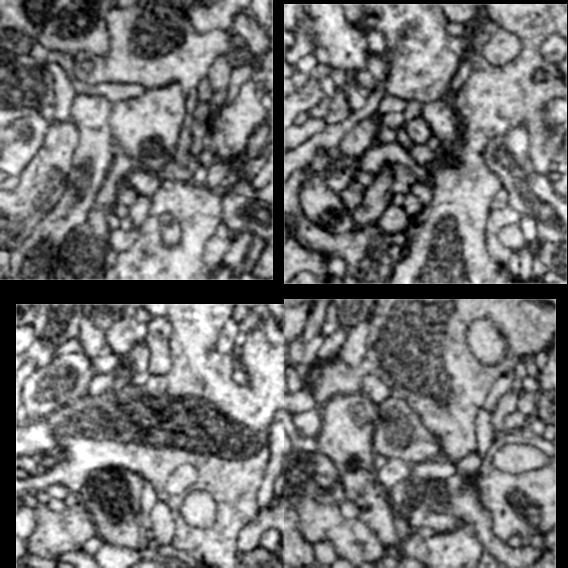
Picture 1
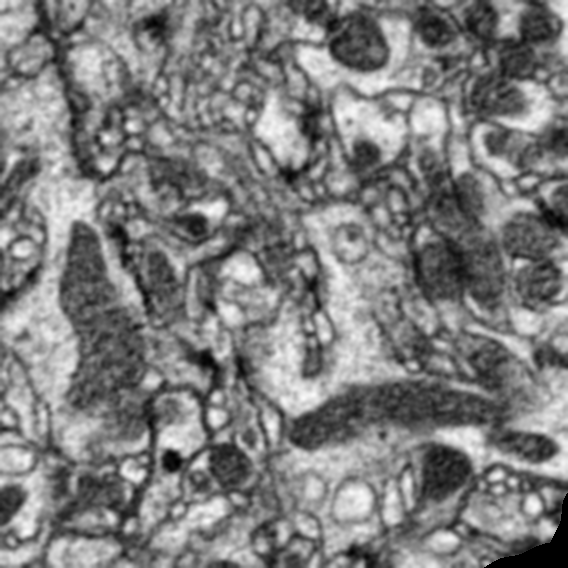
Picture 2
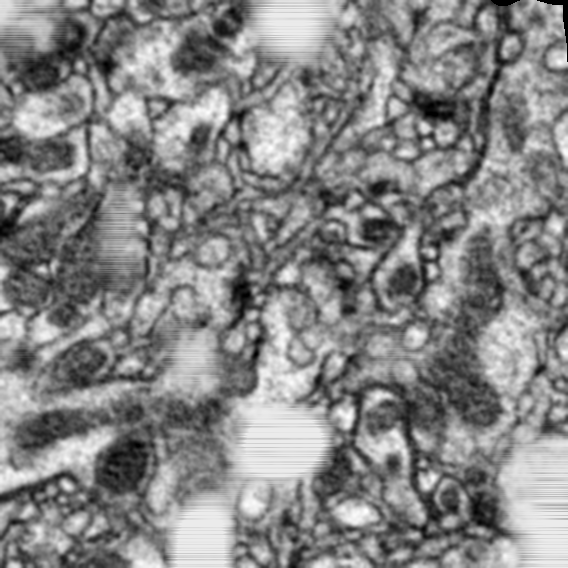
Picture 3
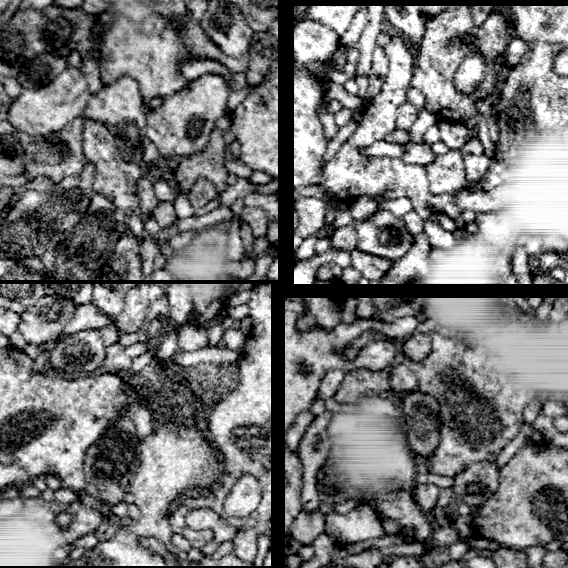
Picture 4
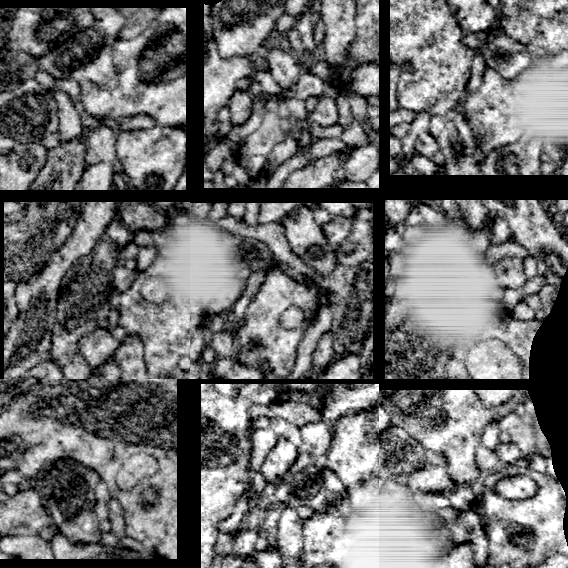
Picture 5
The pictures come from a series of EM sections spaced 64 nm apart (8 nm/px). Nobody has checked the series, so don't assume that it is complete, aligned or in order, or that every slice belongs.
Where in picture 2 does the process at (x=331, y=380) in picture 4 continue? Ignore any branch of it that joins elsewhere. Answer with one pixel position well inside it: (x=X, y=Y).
(x=220, y=342)

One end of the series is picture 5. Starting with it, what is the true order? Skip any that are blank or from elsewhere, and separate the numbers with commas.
5, 1, 2, 3, 4

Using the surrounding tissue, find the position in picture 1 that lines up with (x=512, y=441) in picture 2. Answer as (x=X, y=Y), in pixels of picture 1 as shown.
(x=41, y=458)

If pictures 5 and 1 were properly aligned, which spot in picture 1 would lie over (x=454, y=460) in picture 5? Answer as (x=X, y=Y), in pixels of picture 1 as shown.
(x=457, y=434)

